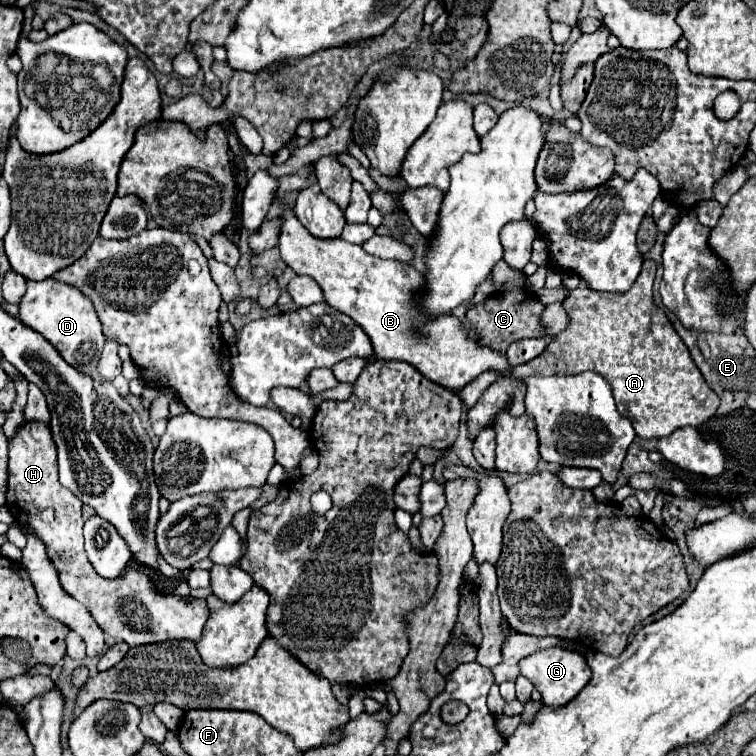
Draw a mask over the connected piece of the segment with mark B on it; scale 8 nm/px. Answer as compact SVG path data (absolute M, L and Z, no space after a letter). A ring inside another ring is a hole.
M281 204L279 218L279 252L283 262L295 274L311 276L323 288L327 304L353 318L365 330L377 358L403 360L415 366L425 378L449 390L463 388L485 370L497 370L503 377L512 377L505 354L493 352L467 338L467 330L455 316L429 320L413 306L413 292L421 288L423 276L411 264L377 258L367 254L363 246L353 246L343 238L313 238L313 234L299 224L291 204ZM413 328L425 334L423 342L411 336Z

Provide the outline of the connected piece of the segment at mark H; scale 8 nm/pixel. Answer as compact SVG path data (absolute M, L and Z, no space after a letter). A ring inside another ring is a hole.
M25 422L19 426L15 436L9 440L7 508L21 526L29 528L43 540L49 560L59 572L61 588L89 610L105 634L115 640L123 640L129 646L173 638L199 640L209 618L205 598L185 598L157 590L143 566L129 568L117 578L99 578L95 574L83 548L81 506L83 502L59 482L57 448L51 438L49 424Z

